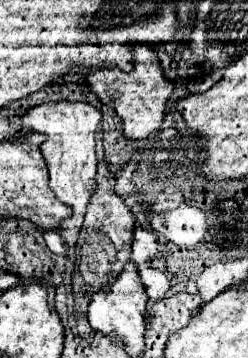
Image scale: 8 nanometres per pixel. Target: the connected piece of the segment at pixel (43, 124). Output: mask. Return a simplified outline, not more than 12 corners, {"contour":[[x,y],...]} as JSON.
{"contour":[[57,100],[29,108],[25,128],[57,198],[73,208],[59,228],[73,248],[95,188],[101,110]]}

